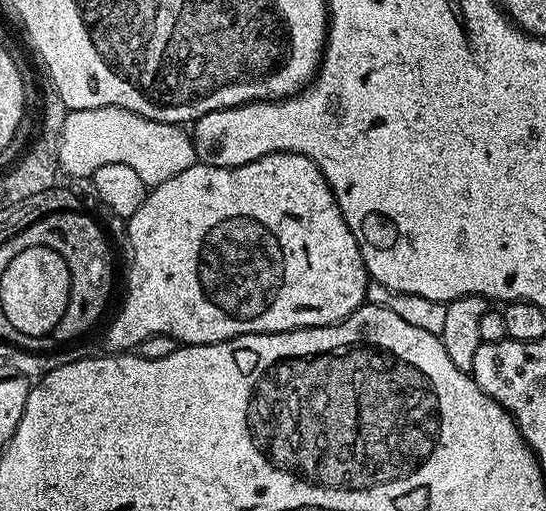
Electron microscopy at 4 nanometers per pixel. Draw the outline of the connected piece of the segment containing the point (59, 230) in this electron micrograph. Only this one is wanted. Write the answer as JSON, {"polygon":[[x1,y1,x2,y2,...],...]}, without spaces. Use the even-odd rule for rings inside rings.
{"polygon":[[70,209,64,213,45,215,21,231,28,247,37,247,35,241,47,241,47,247,55,249,69,267,69,304,61,320,54,327,52,336,59,343,65,343,81,333,87,333,103,317,111,301,111,288,115,285,115,257,111,254,112,242,104,226,94,221,84,211]]}

